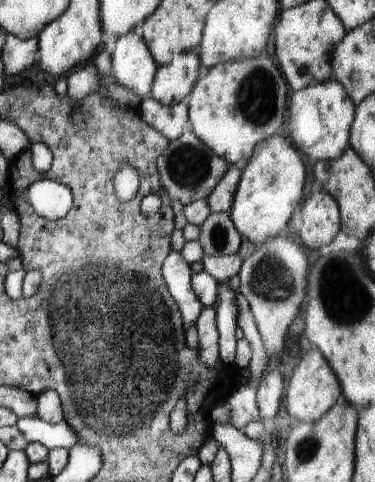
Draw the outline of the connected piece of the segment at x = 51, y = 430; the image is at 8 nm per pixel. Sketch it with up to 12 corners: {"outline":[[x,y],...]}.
{"outline":[[37,417],[18,419],[25,441],[47,450],[69,450],[77,435],[65,419],[51,424]]}

